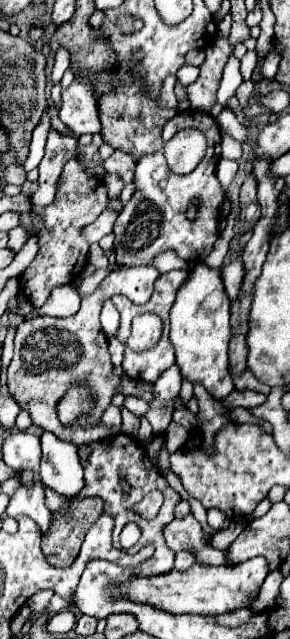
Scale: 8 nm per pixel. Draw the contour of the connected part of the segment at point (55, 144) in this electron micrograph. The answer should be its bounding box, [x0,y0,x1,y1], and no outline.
[32,129,76,207]

